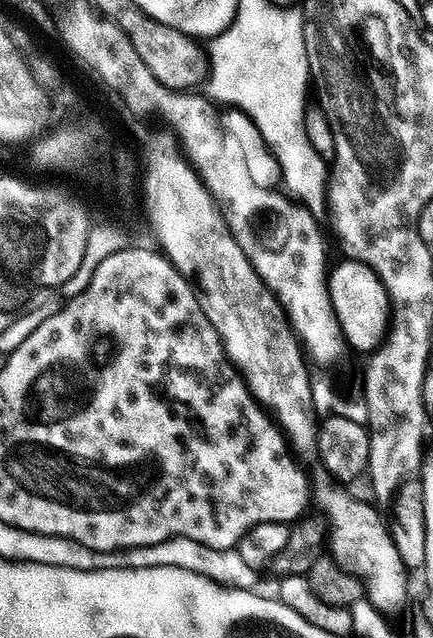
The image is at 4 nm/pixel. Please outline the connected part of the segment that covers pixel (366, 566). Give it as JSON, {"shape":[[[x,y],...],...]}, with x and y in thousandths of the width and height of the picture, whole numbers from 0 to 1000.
{"shape":[[[753,737],[723,741],[721,784],[746,803],[758,820],[758,865],[769,878],[841,912],[841,934],[875,959],[919,959],[942,947],[938,931],[940,889],[910,854],[912,842],[891,831],[891,821],[855,790],[822,784],[797,771],[792,760],[764,755],[767,746]]]}

